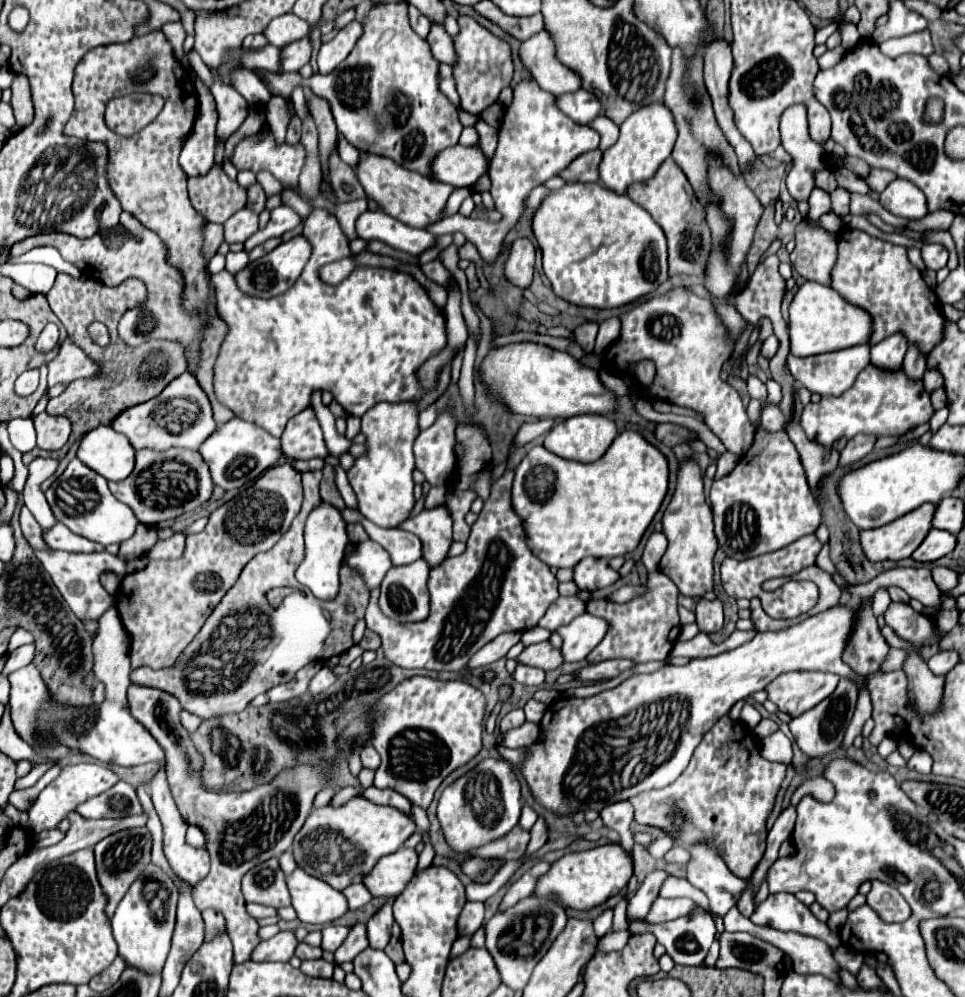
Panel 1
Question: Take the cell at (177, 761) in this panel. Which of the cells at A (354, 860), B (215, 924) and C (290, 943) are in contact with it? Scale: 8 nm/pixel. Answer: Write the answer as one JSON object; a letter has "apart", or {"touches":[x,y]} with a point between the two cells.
{"A":{"touches":[300,828]},"B":{"touches":[220,912]},"C":{"touches":[253,949]}}

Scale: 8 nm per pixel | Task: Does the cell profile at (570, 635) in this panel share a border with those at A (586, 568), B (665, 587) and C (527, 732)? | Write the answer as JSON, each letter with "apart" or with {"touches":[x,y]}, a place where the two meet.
{"A":"apart","B":{"touches":[605,635]},"C":"apart"}

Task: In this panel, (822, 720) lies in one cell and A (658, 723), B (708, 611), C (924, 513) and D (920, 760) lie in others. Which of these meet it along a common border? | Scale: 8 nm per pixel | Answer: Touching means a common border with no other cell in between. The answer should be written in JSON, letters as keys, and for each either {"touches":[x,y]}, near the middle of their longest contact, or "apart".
{"A":{"touches":[856,704]},"B":"apart","C":"apart","D":"apart"}

